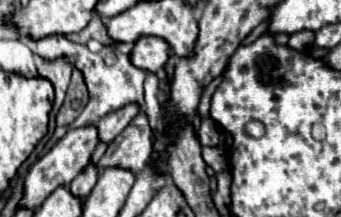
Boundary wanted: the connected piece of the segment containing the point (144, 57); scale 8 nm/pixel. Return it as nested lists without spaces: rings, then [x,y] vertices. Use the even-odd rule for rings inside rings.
[[[143,36],[135,40],[135,46],[131,50],[131,62],[147,72],[161,74],[165,68],[165,62],[169,58],[169,44],[163,38],[157,36]]]

